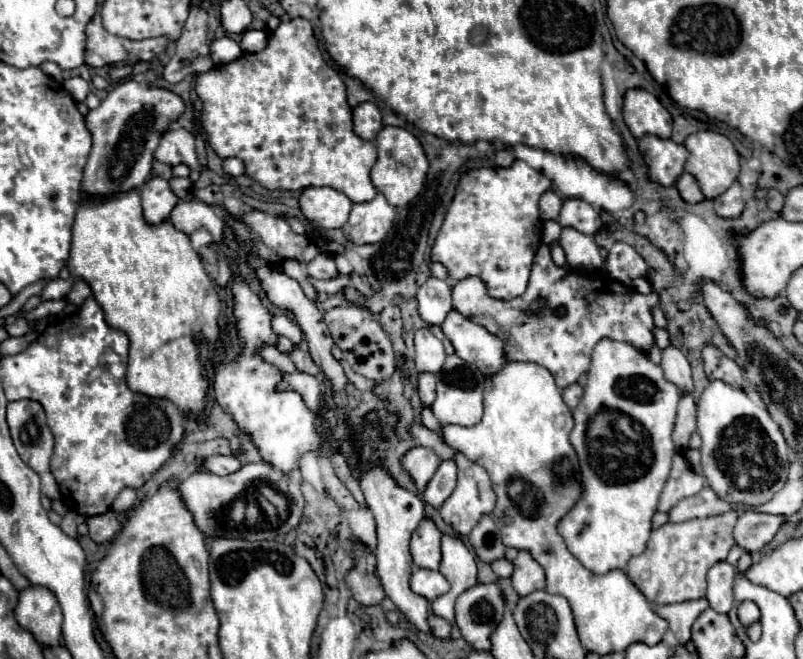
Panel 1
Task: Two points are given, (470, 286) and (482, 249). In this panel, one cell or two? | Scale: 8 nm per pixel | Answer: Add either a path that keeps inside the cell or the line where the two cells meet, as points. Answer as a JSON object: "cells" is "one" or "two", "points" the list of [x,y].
{"cells":"two","points":[[452,283],[460,281],[465,277],[477,276],[486,283],[487,291],[491,297],[502,300],[519,297],[527,288],[532,262],[537,249]]}

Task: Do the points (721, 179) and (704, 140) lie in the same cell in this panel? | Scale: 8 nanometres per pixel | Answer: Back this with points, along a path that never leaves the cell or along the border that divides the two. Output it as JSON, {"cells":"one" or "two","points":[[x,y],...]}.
{"cells":"one","points":[[718,160]]}

